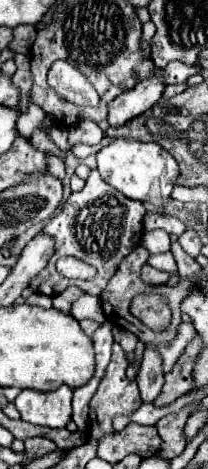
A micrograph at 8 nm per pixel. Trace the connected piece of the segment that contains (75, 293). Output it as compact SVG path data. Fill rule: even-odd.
M72 286L72 288L66 288L64 292L60 292L60 296L54 296L54 308L56 310L62 310L62 312L68 312L70 314L70 308L72 304L82 296L84 292L78 288L78 286Z

